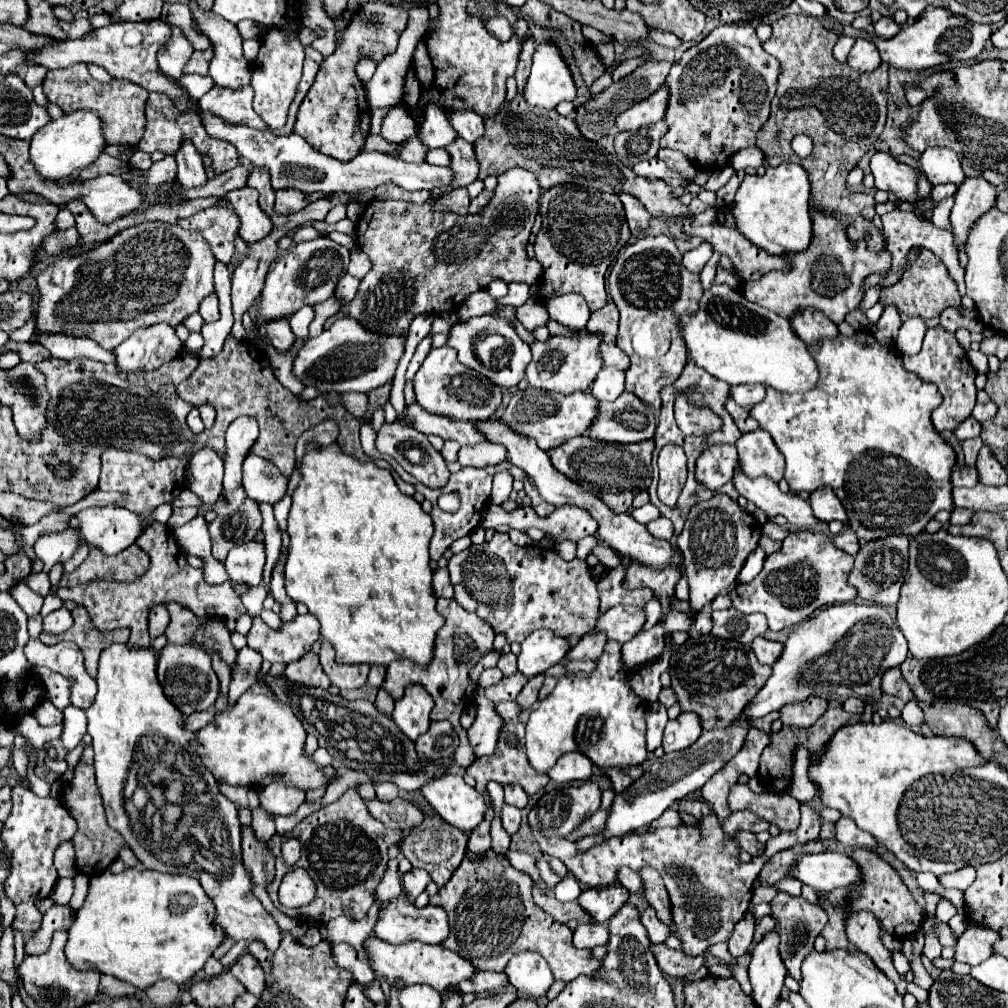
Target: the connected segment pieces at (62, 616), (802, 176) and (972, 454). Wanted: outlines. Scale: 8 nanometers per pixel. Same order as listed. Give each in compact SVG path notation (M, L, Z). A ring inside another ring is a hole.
M58 608L56 612L52 612L44 618L44 632L60 636L62 632L70 630L72 624L74 624L74 618L72 618L70 610L68 608Z
M780 164L776 168L768 166L764 176L756 176L756 174L746 174L746 178L742 180L736 198L734 198L734 206L732 206L732 214L736 216L736 226L738 230L758 248L766 250L768 254L774 256L784 256L784 254L794 254L794 252L802 252L810 246L812 240L812 218L810 218L810 182L806 172L798 166L798 164Z
M972 438L972 440L964 440L962 442L962 450L964 450L964 456L966 456L966 464L968 466L974 466L976 464L976 458L978 458L980 448L982 448L982 440L980 438Z

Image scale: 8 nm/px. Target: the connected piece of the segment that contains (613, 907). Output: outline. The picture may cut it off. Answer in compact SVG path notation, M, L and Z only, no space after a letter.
M608 886L608 888L586 888L578 902L584 910L588 910L594 922L606 922L618 908L622 908L630 898L630 892L622 886Z

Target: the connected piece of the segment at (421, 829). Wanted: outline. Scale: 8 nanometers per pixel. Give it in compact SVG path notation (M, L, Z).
M434 814L434 816L428 816L420 826L416 826L414 830L410 830L410 832L406 834L406 838L402 840L400 848L402 848L402 854L412 862L414 868L424 868L424 870L428 870L430 876L432 876L432 880L434 880L438 886L444 886L444 884L450 880L452 872L454 872L454 870L458 868L458 864L462 862L466 842L468 842L468 836L466 836L462 830L450 826L450 824L444 822L438 814Z

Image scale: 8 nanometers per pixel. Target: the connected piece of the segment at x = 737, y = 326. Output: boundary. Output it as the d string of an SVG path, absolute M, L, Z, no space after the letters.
M714 284L704 296L700 298L700 312L696 316L680 318L680 328L686 340L688 354L692 356L694 364L708 370L718 380L724 380L732 386L736 384L762 384L776 388L780 392L808 392L818 382L818 366L808 352L804 340L796 336L790 322L776 312L770 312L754 302L748 302L740 292L728 288L726 284Z

